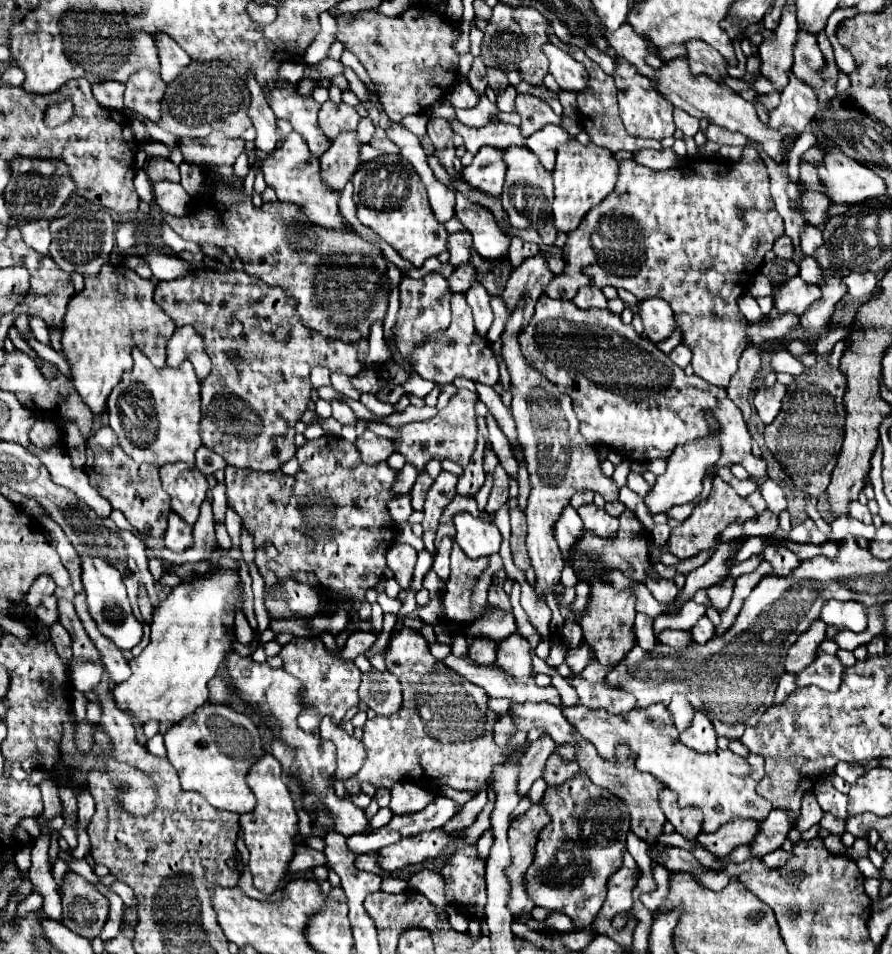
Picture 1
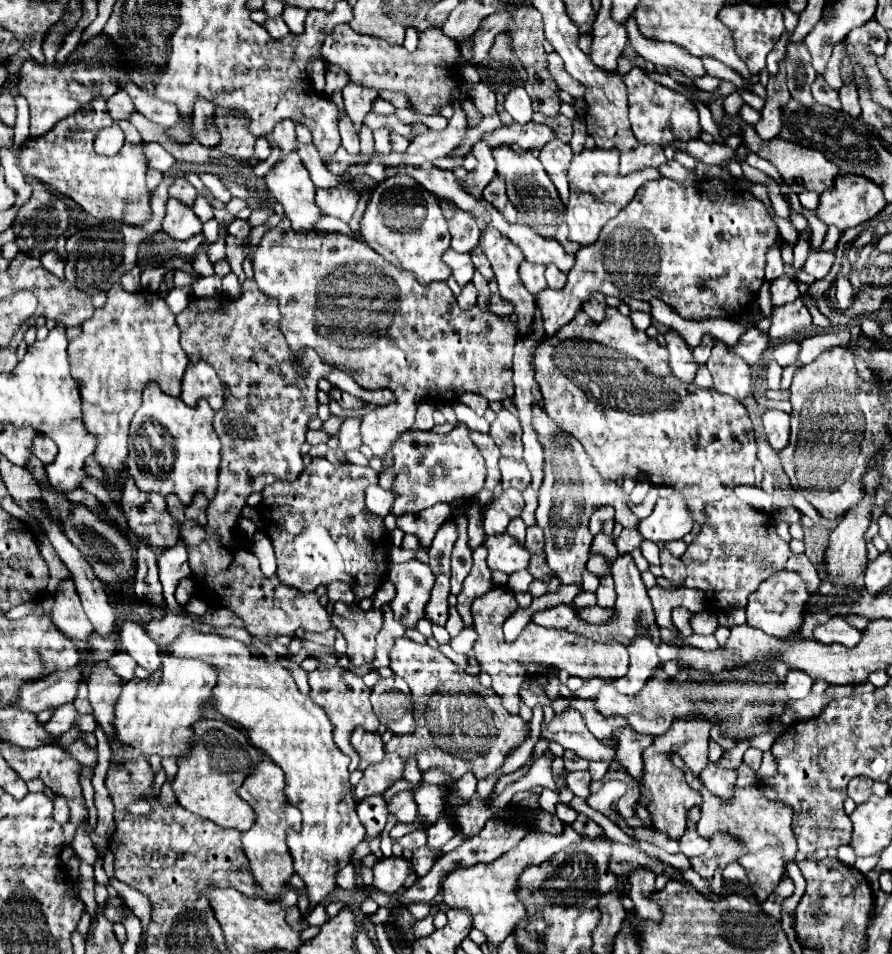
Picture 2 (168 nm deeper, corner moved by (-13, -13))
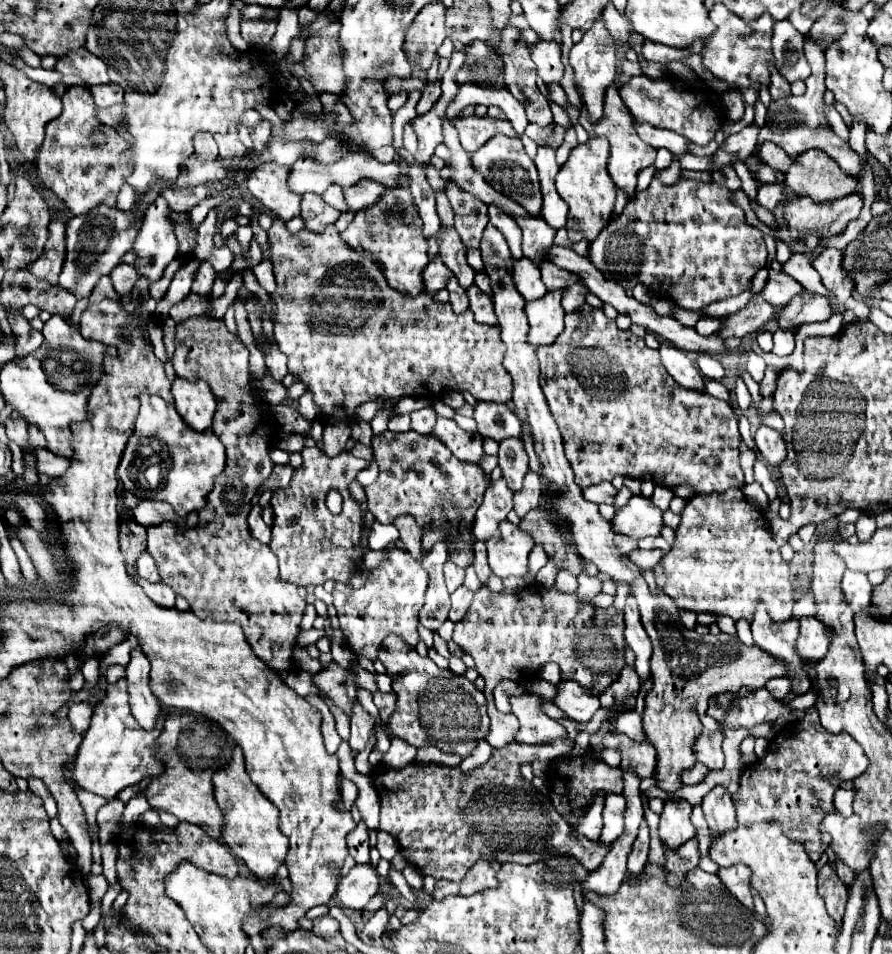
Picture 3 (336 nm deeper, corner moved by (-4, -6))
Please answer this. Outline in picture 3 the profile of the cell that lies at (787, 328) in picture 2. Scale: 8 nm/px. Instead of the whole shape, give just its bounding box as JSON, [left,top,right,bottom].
[719,297,769,339]

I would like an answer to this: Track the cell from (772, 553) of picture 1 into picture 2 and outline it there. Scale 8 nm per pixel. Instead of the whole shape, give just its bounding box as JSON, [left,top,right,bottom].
[746,572,808,638]

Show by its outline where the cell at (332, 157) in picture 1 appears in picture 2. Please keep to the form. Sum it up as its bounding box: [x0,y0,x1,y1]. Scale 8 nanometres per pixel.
[316,186,358,222]

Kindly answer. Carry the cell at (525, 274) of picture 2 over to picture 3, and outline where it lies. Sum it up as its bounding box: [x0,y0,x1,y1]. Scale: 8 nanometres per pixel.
[513,257,547,301]

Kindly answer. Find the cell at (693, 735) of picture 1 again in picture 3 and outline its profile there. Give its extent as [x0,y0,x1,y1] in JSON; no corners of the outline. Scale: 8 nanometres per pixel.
[701,787,737,837]

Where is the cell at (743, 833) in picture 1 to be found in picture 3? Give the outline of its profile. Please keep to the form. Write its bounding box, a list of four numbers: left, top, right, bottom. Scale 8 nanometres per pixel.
[665,838,701,887]

